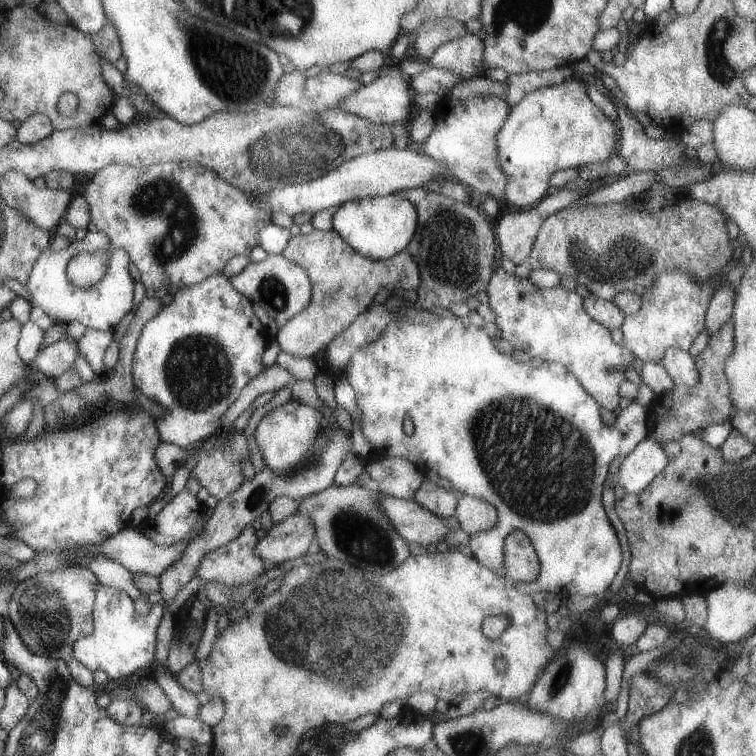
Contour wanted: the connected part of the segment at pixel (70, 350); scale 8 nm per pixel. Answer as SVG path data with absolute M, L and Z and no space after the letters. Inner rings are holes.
M61 339L40 350L36 356L36 368L40 374L55 380L72 367L76 356L76 344Z

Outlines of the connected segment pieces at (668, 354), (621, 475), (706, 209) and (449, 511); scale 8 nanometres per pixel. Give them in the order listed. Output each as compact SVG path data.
M676 347L666 349L660 359L660 364L666 369L676 385L694 386L699 379L695 358L688 351Z
M648 436L641 440L634 450L626 455L622 465L615 472L615 485L623 488L626 493L634 494L646 488L669 463L663 447Z
M682 198L671 207L649 213L637 209L630 211L625 201L614 201L599 207L579 207L570 204L546 217L540 225L526 264L532 269L555 270L561 277L566 275L578 284L586 286L590 294L611 301L624 291L632 291L642 296L657 274L666 269L684 269L697 279L706 280L714 273L720 272L736 253L738 250L730 245L723 212L708 203Z
M425 480L415 492L413 499L416 504L436 516L450 518L455 514L460 495L456 491L448 491L445 483Z

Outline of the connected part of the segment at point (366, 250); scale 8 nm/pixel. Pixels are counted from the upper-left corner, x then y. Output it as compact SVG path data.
M394 193L346 201L337 207L332 220L333 229L358 254L384 260L408 246L418 224L418 213L409 200Z

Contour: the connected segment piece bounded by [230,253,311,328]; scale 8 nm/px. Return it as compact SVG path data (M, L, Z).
M270 253L261 262L250 261L230 282L234 290L242 293L242 296L250 299L253 304L259 304L270 318L274 318L279 328L298 314L311 298L311 284L307 272L281 254Z

